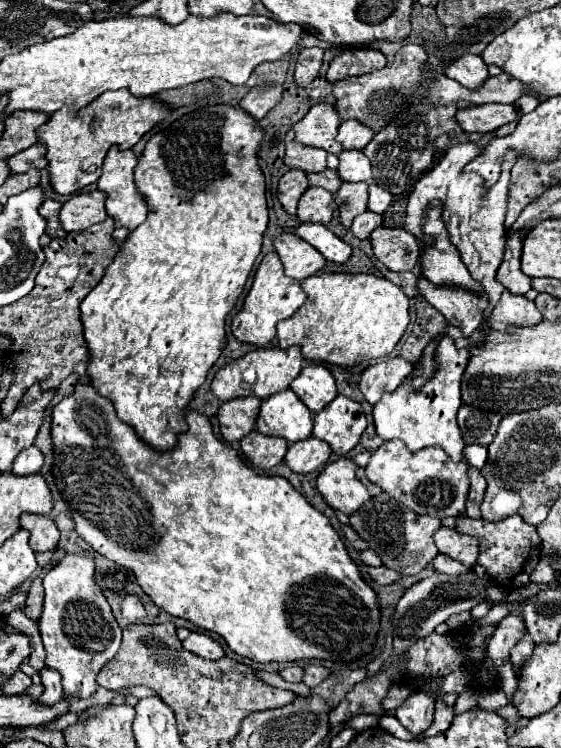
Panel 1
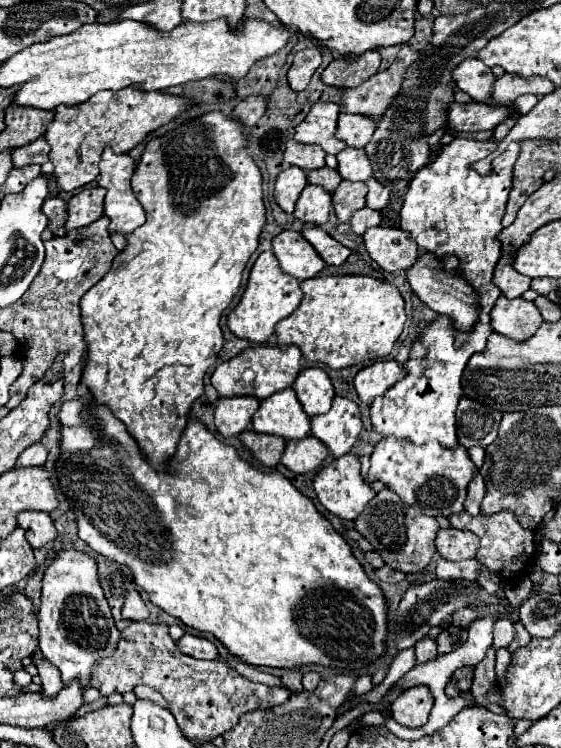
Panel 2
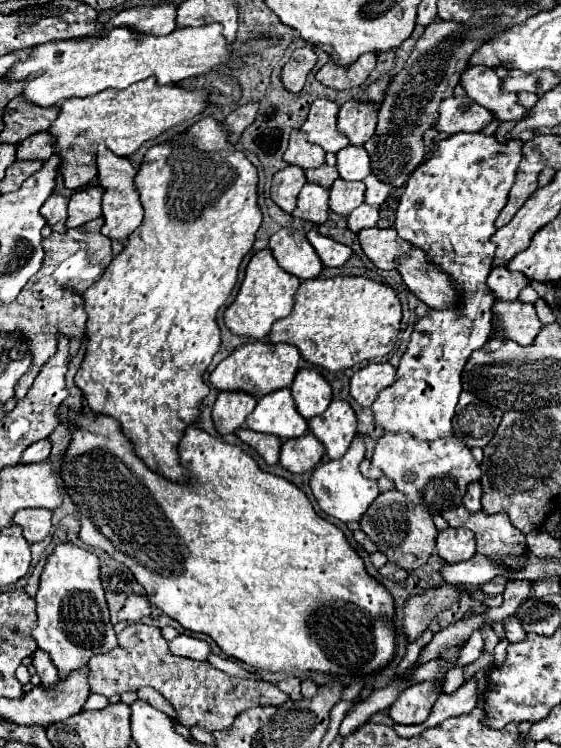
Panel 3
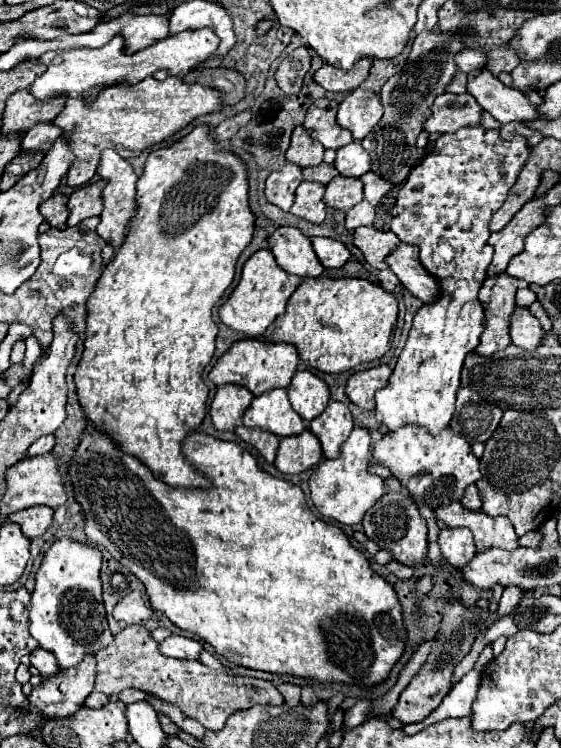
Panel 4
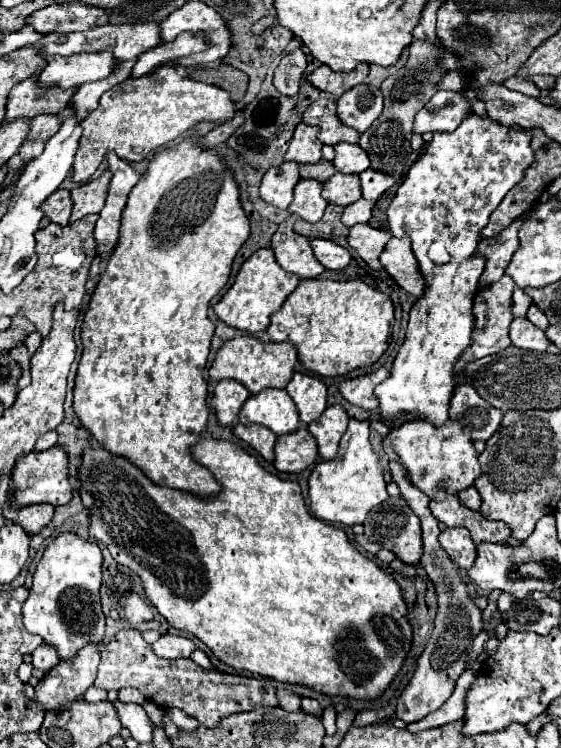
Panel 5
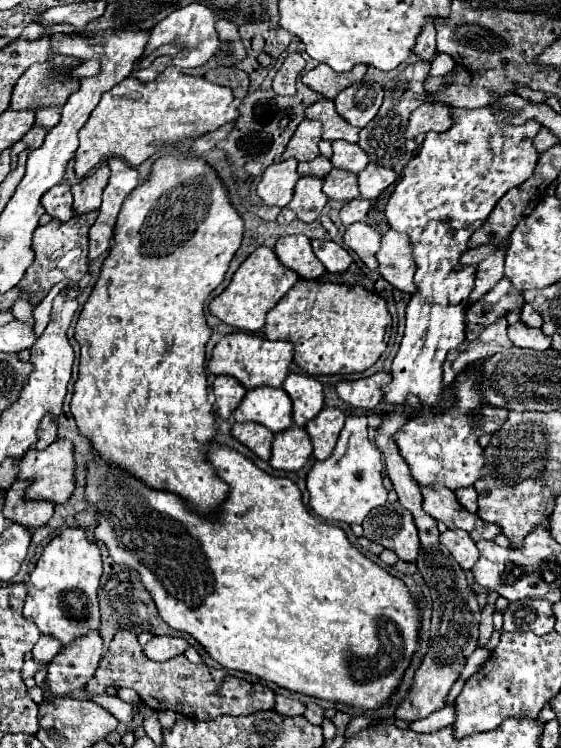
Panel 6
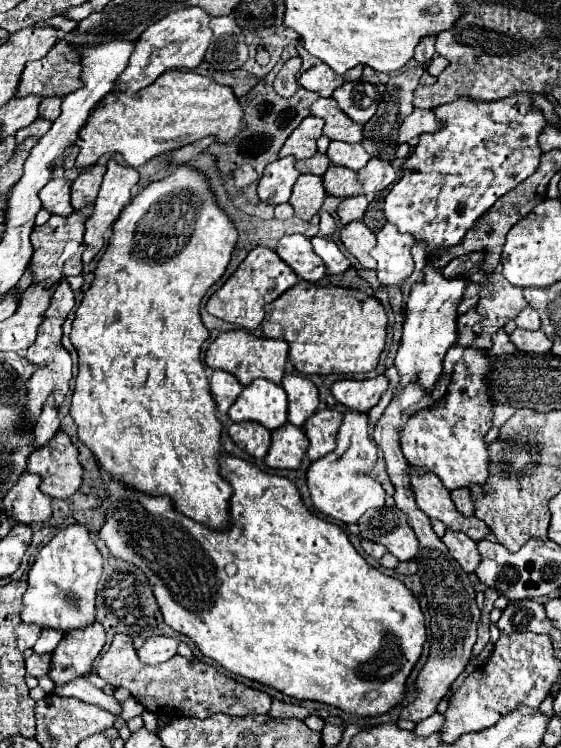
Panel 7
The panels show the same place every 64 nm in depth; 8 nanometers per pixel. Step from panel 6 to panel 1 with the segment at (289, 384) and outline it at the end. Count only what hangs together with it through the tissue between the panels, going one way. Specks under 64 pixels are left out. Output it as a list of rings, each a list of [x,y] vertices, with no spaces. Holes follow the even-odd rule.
[[[320,364],[302,368],[300,376],[290,384],[290,388],[306,404],[310,412],[324,410],[332,402],[332,398],[336,398],[334,376],[328,368]]]

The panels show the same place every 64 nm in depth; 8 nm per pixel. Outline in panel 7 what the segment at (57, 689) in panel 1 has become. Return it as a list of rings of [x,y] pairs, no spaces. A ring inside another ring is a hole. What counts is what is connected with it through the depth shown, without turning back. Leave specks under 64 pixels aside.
[[[44,628],[38,642],[34,644],[34,652],[38,654],[52,654],[62,640],[62,632],[56,632],[54,628]]]

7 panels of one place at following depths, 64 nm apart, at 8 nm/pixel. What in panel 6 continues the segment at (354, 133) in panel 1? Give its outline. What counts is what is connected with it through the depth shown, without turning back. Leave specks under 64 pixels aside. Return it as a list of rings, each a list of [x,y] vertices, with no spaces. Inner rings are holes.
[[[360,80],[344,88],[336,98],[336,110],[356,128],[364,128],[378,112],[384,90],[374,80]]]

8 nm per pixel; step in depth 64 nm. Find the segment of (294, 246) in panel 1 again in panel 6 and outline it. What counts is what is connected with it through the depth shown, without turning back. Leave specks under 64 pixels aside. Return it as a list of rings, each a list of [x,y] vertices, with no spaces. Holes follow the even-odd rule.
[[[302,234],[282,236],[276,242],[274,252],[286,268],[296,270],[298,276],[302,276],[304,280],[318,280],[326,272],[324,264],[314,256],[310,240]]]

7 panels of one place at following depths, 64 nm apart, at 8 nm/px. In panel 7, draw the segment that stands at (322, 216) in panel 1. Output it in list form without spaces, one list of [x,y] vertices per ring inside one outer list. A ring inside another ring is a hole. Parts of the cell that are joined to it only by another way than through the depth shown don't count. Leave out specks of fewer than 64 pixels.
[[[300,174],[290,196],[294,214],[302,220],[310,220],[322,206],[326,190],[322,188],[322,178],[314,174]]]

